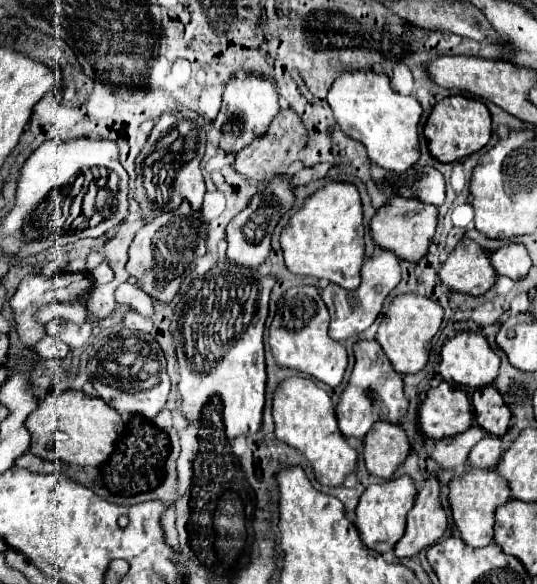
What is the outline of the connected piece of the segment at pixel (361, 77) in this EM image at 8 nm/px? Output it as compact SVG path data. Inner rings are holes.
M371 68L345 72L333 82L327 94L327 102L339 128L351 138L363 142L373 164L399 174L415 166L421 154L417 140L421 104L413 96L395 92L387 74L377 74Z

